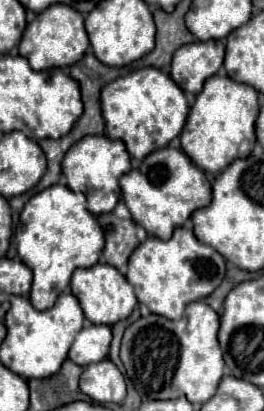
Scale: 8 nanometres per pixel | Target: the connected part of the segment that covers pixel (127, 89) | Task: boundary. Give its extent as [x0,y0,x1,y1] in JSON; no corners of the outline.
[100,68,188,160]

